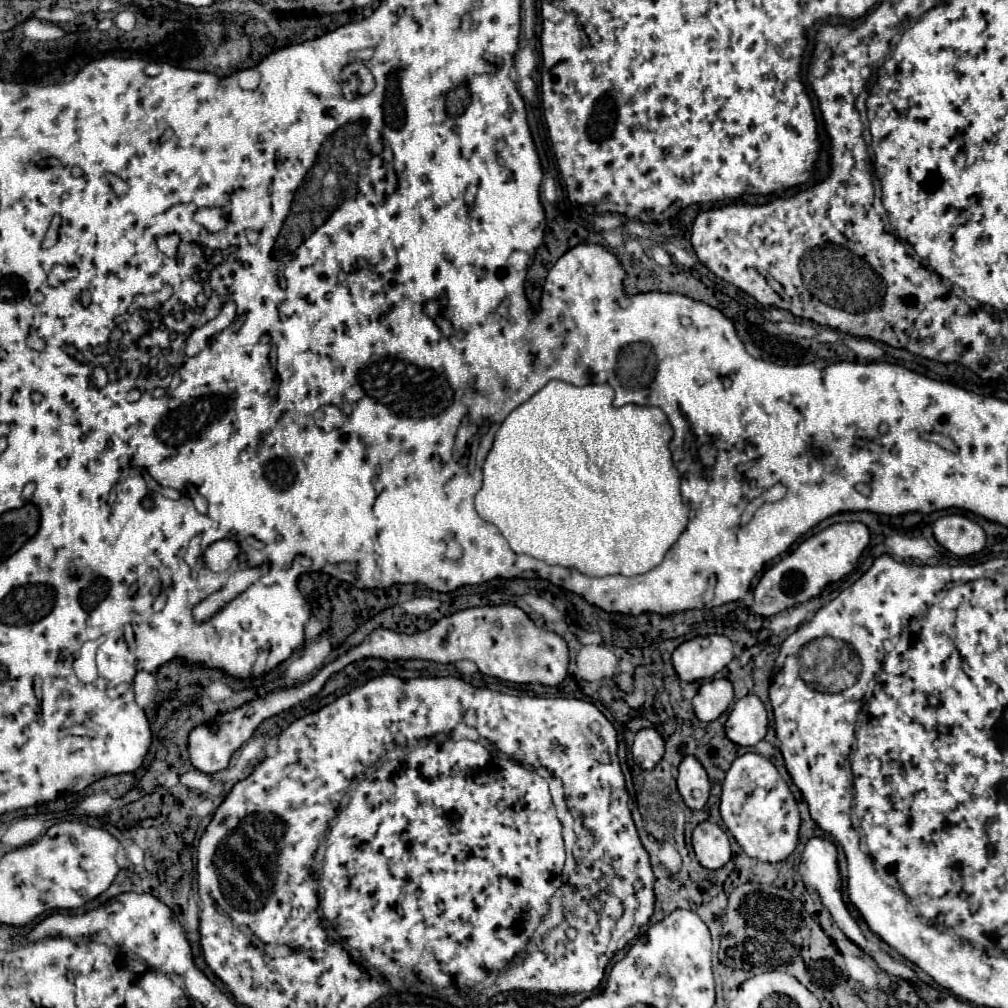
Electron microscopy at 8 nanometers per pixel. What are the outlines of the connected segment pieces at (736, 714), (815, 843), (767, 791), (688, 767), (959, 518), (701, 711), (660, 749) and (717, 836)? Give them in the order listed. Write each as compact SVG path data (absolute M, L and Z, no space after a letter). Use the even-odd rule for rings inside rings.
M748 694L736 700L724 728L726 728L726 736L738 746L758 744L768 730L768 714L760 698Z
M810 838L804 846L804 852L802 852L802 864L800 864L800 876L804 880L806 886L812 886L816 888L816 892L820 894L820 900L822 904L828 908L828 912L832 914L832 920L836 922L836 926L856 944L860 946L862 950L866 950L868 946L868 940L864 938L858 922L852 918L852 914L848 912L846 904L844 904L844 898L842 898L842 878L840 878L840 870L838 870L838 850L836 846L828 840L828 838Z
M756 752L738 756L726 772L720 796L720 815L730 834L750 858L774 864L786 860L796 848L800 828L796 800L776 766Z
M688 756L680 762L680 774L678 774L678 790L682 794L684 804L690 810L702 810L708 796L710 796L710 780L706 776L706 770L696 762L696 758Z
M948 514L934 522L934 538L956 556L970 556L984 548L984 530L962 514Z
M718 678L718 680L704 682L700 686L698 694L692 700L692 706L698 720L712 722L730 706L732 700L734 700L734 692L730 680Z
M644 728L636 734L632 744L632 758L634 762L644 768L652 770L660 758L664 756L664 740L654 728Z
M700 822L694 828L692 848L698 862L708 870L718 870L730 860L730 840L726 832L712 822Z

